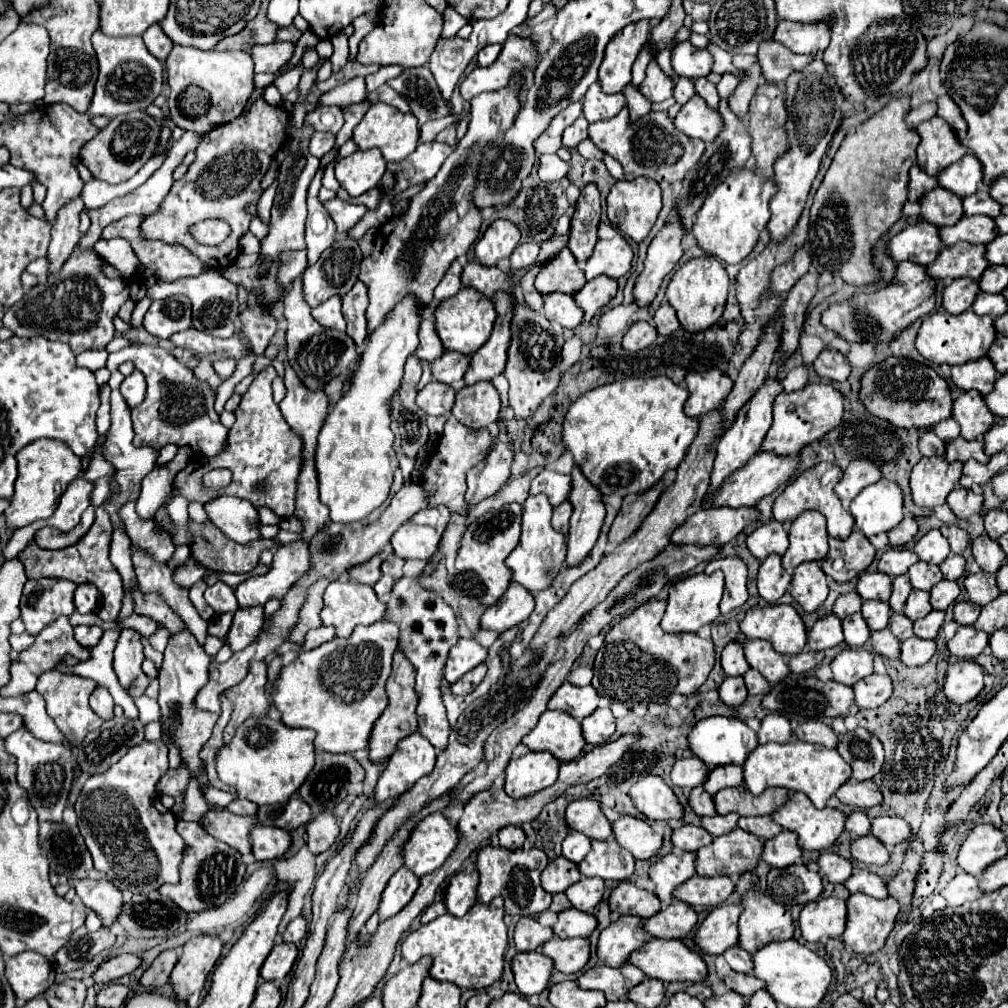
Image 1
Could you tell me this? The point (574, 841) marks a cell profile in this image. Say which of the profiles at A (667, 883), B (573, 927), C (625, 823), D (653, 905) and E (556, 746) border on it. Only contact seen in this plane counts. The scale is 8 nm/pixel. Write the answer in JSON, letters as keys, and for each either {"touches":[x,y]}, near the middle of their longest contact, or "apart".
{"A":"apart","B":"apart","C":"apart","D":"apart","E":"apart"}

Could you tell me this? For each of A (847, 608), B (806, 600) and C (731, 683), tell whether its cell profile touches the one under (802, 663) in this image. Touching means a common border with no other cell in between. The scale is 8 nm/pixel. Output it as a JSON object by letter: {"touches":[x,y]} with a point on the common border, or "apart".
{"A":"apart","B":"apart","C":"apart"}

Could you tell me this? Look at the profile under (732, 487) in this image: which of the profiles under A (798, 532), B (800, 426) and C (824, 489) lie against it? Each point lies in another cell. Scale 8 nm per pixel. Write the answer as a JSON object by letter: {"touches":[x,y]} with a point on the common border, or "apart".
{"A":"apart","B":{"touches":[777,454]},"C":{"touches":[792,477]}}

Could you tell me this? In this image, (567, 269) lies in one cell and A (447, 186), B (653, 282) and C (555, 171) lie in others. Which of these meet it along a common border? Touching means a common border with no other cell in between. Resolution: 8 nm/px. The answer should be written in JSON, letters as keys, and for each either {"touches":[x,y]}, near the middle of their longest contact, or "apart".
{"A":"apart","B":"apart","C":"apart"}

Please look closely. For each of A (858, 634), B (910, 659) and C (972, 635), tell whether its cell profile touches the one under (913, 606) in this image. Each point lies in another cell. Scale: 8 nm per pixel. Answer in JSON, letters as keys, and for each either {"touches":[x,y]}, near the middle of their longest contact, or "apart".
{"A":"apart","B":"apart","C":"apart"}

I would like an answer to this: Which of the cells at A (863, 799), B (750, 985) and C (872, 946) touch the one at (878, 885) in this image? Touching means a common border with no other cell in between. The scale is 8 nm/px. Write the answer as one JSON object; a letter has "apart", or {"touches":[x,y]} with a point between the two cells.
{"A":"apart","B":"apart","C":{"touches":[869,895]}}

